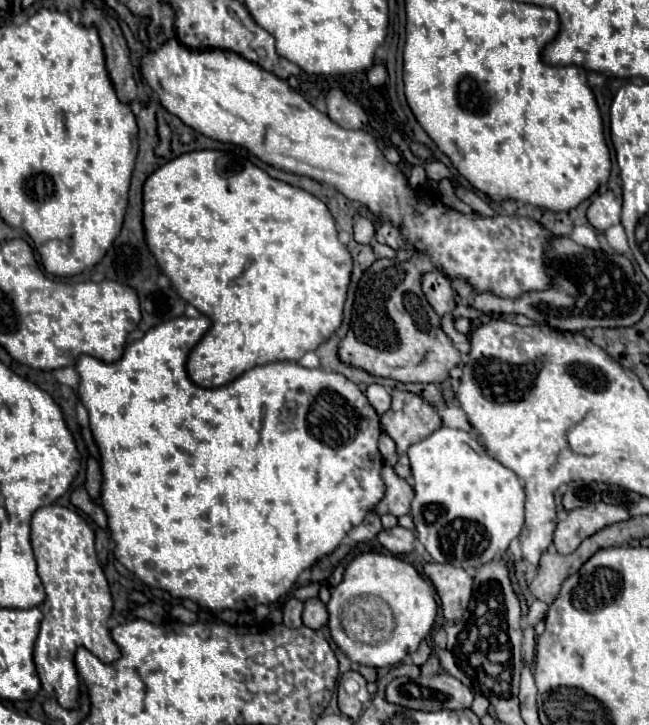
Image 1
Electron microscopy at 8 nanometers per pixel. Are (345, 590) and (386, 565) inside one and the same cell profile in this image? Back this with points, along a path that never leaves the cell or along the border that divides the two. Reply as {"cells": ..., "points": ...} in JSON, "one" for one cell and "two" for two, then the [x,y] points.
{"cells":"one","points":[[377,584]]}

